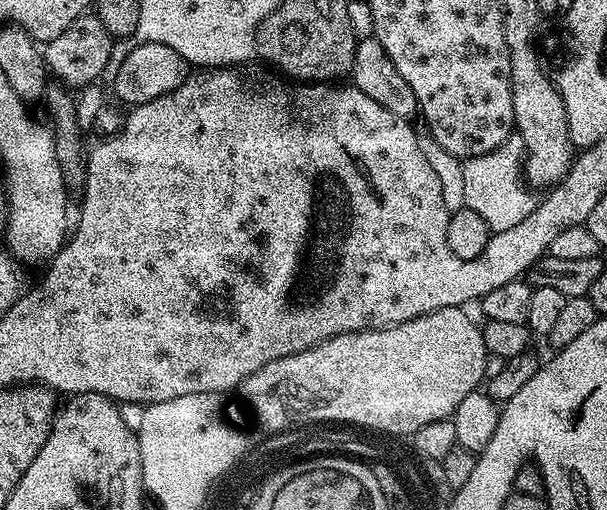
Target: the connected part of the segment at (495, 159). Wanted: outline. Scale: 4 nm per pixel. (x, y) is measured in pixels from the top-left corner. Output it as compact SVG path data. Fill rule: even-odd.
M514 131L501 145L494 147L494 151L467 158L463 162L464 208L475 211L492 233L506 231L522 223L522 219L526 219L526 215L530 215L530 211L534 211L538 204L537 198L532 198L532 191L522 178L524 154L524 140Z

